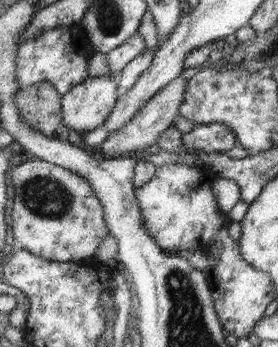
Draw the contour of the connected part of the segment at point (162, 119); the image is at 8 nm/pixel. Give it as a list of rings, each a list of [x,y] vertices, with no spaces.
[[[182,74],[166,85],[157,95],[153,96],[144,108],[141,108],[133,118],[129,120],[121,129],[111,132],[109,138],[100,144],[100,150],[105,158],[117,158],[117,156],[128,156],[143,149],[156,144],[161,133],[171,129],[173,122],[178,117],[179,106],[185,95],[186,81]]]

